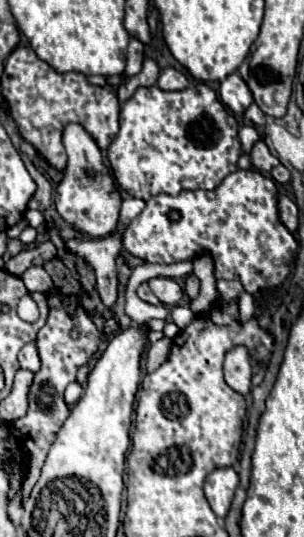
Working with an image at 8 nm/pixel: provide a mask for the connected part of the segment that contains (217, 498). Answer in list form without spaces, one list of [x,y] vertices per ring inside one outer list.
[[[232,467],[212,471],[204,481],[204,495],[218,517],[226,517],[234,491],[238,487],[238,475]]]

